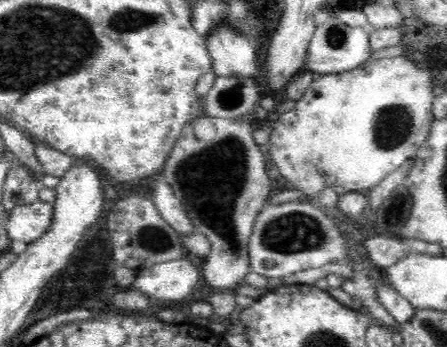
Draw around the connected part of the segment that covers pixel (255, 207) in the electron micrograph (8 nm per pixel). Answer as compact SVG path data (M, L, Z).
M251 117L240 120L194 119L184 125L181 135L173 146L163 175L174 195L182 201L194 229L206 235L212 244L211 254L201 266L201 275L216 293L235 291L250 269L249 243L255 220L270 199L270 176L266 174L266 158L254 140Z

